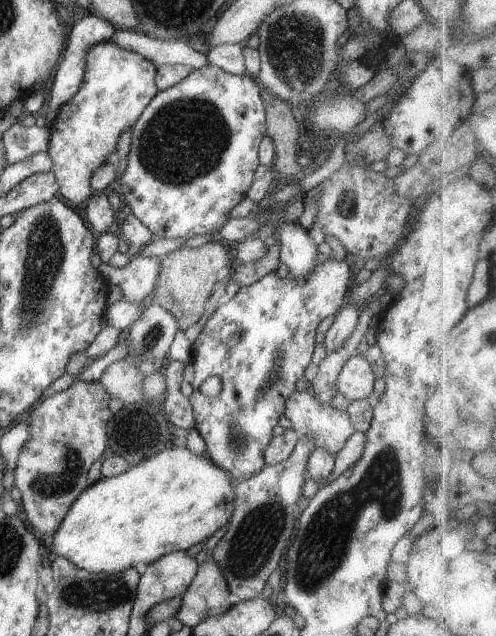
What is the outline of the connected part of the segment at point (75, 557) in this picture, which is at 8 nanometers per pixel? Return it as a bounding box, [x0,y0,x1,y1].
[53,443,237,574]

